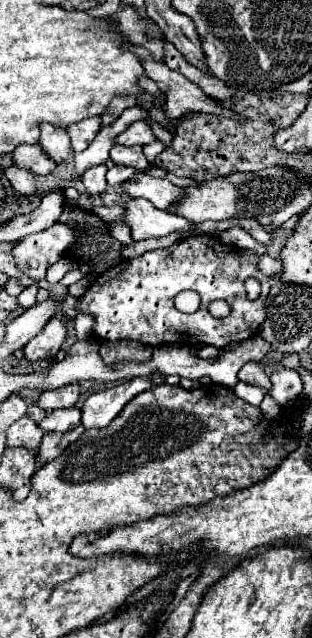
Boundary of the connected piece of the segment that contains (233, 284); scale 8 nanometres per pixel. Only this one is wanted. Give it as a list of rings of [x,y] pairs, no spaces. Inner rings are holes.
[[[186,238],[168,248],[146,252],[134,260],[126,260],[104,274],[86,290],[86,296],[78,300],[80,312],[90,312],[96,318],[94,336],[102,340],[136,340],[148,346],[164,342],[184,344],[212,344],[224,348],[230,342],[242,342],[256,334],[258,326],[266,318],[264,298],[270,290],[270,278],[256,268],[256,258],[240,258],[238,250],[220,244],[218,238]],[[258,278],[262,282],[262,294],[258,300],[248,300],[244,280]],[[182,290],[196,290],[202,298],[200,312],[182,314],[174,308],[174,298]],[[212,300],[226,300],[232,308],[232,316],[214,318],[208,312]]]

